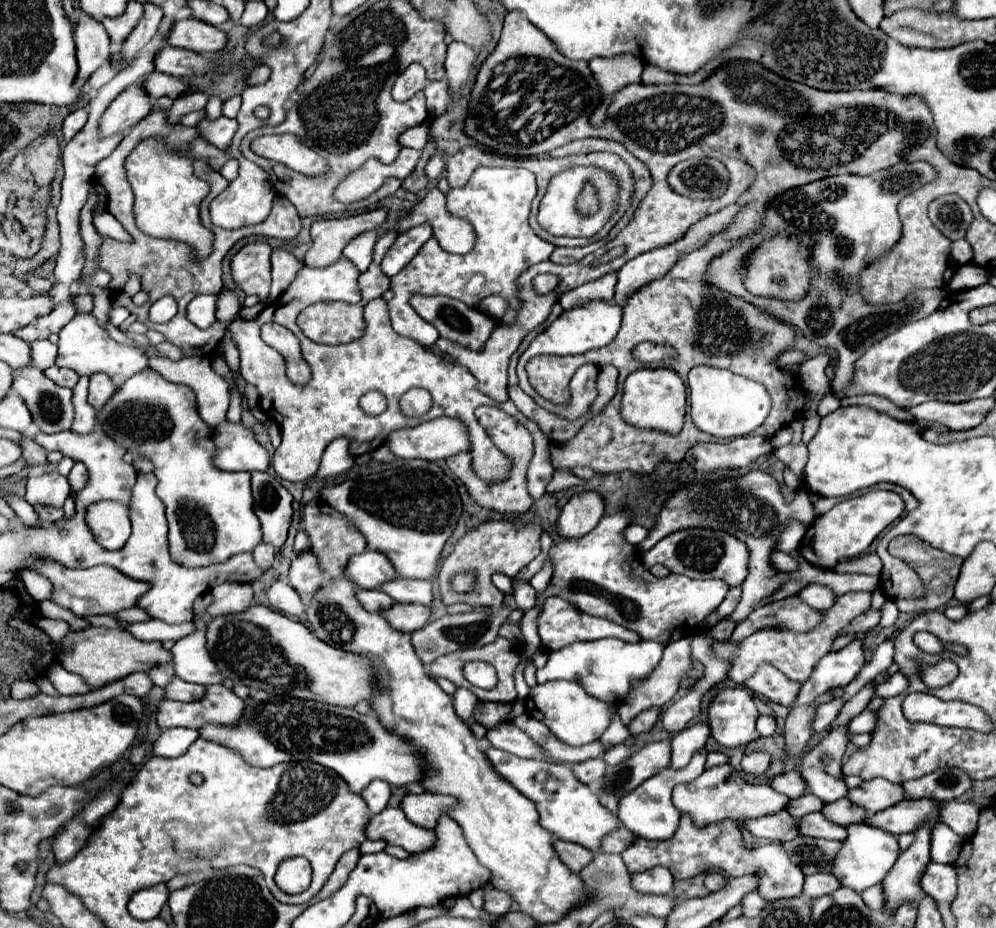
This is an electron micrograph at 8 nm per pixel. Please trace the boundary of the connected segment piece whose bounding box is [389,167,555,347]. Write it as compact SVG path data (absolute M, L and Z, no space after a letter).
M479 167L465 187L451 189L447 195L447 209L469 219L477 233L475 247L467 255L451 255L437 245L435 237L431 237L411 259L411 263L391 277L391 289L395 297L389 301L389 315L393 329L399 335L415 339L423 347L431 347L439 338L437 329L411 309L409 297L413 293L447 295L471 307L489 295L501 295L507 299L509 309L519 311L521 301L517 297L517 277L531 265L549 259L551 251L555 249L551 243L539 239L527 223L529 205L535 193L537 185L531 171L505 167Z

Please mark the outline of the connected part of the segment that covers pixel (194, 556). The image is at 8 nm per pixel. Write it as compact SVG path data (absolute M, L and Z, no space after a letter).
M145 369L139 375L133 375L127 383L123 383L123 387L117 389L117 393L113 395L111 403L107 403L107 407L103 407L103 411L97 413L99 415L99 429L107 431L113 439L117 439L119 443L123 443L125 449L133 451L143 451L143 455L147 455L151 459L151 463L155 465L155 475L159 479L157 483L157 497L165 503L167 507L167 521L169 521L169 553L171 557L180 565L186 567L201 567L210 564L224 562L229 559L233 553L251 553L259 543L261 543L261 527L259 527L259 519L255 519L253 513L253 495L251 495L251 483L249 483L249 473L227 473L227 471L219 471L217 467L211 465L211 453L213 453L213 441L209 437L209 427L199 419L197 415L197 403L195 403L195 393L187 387L187 385L177 385L171 383L167 379L163 379L157 371L153 369Z

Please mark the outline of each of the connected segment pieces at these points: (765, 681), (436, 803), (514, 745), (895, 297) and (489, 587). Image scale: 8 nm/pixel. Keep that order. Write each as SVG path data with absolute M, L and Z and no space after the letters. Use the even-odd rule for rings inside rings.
M759 665L757 671L743 683L747 689L751 689L757 695L767 697L773 703L779 705L791 705L797 697L799 691L799 683L791 683L783 673L779 673L775 667L771 665Z
M421 793L421 795L403 795L399 809L405 813L405 817L425 829L433 829L439 815L445 813L447 807L455 805L455 799L449 795L433 795L433 793Z
M505 721L489 729L485 739L489 745L503 749L507 753L513 753L517 757L523 757L523 759L543 759L545 757L543 747L535 743L531 737L527 737L513 721Z
M909 195L899 203L899 219L903 223L899 241L879 255L871 265L859 273L861 297L865 303L897 303L915 287L945 287L959 264L949 257L949 239L939 233L927 217L927 205L939 195L931 195L927 203L919 203L915 195Z
M501 519L501 521L485 521L481 525L477 525L475 529L471 529L469 533L465 533L453 547L453 551L449 553L449 557L441 563L439 569L439 591L441 591L441 599L445 605L453 605L453 603L469 603L473 607L501 607L505 601L505 593L499 591L493 581L491 575L493 573L503 573L509 577L515 577L527 563L531 563L539 553L541 553L541 521L537 523L521 523L521 521L511 521L511 519ZM463 569L475 569L477 571L477 583L479 589L475 589L471 595L455 595L451 591L449 585L449 577L455 571L463 571Z

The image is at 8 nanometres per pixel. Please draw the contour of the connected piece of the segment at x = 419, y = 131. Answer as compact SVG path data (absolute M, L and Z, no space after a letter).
M421 123L419 127L407 129L405 133L399 135L399 145L401 147L411 147L411 149L423 149L429 137L429 123Z

